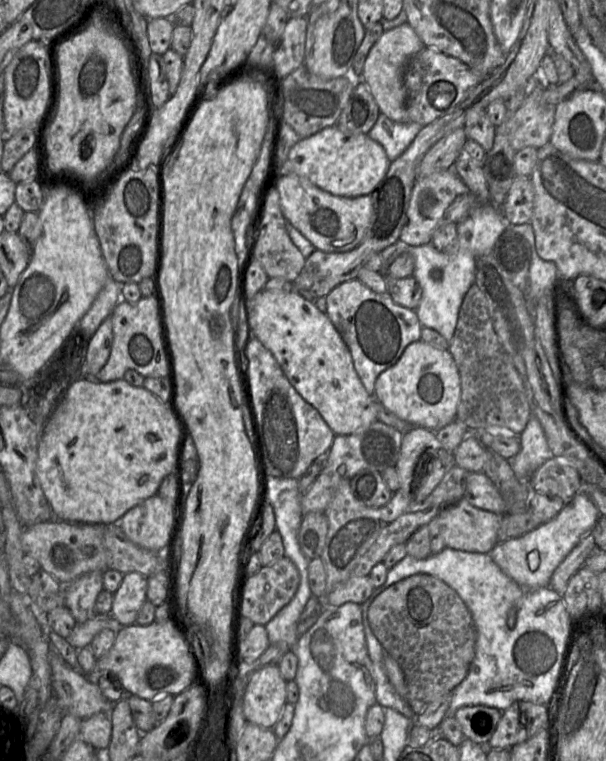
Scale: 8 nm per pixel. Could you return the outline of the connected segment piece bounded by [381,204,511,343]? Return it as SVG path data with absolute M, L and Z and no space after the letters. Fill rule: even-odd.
M494 204L477 205L462 222L457 224L457 243L452 250L447 250L446 252L439 251L433 246L432 243L421 246L410 246L397 242L397 250L387 261L385 261L381 273L384 273L390 262L392 262L400 254L409 253L413 257L414 271L412 276L421 288L421 299L419 305L415 309L417 318L422 327L437 331L448 343L450 343L454 335L463 298L469 288L475 283L477 258L483 254L489 253L499 236L510 226L511 225L507 222L502 211ZM434 270L441 271L442 276L440 279L434 279L432 277L432 272Z

